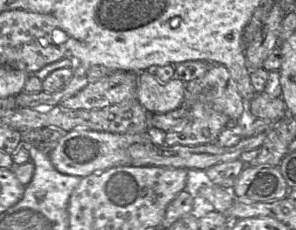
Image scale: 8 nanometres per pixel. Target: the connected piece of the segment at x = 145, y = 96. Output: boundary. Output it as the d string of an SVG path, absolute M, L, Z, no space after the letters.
M153 71L138 74L137 100L151 113L165 114L184 105L185 83L178 78L162 83Z

